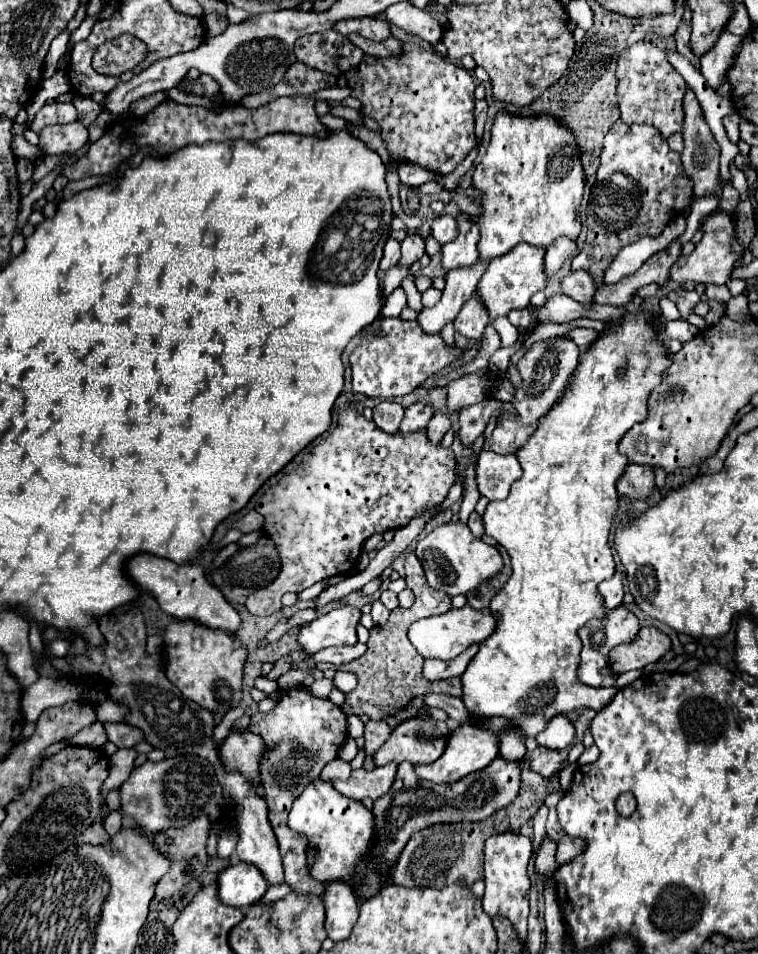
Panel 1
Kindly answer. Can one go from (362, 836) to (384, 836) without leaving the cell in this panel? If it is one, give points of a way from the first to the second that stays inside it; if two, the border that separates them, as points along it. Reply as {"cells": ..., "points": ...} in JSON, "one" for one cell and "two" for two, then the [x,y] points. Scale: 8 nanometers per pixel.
{"cells":"two","points":[[363,880],[356,876],[356,870],[360,862],[368,860],[372,853],[372,844],[375,840],[376,831],[373,810]]}

